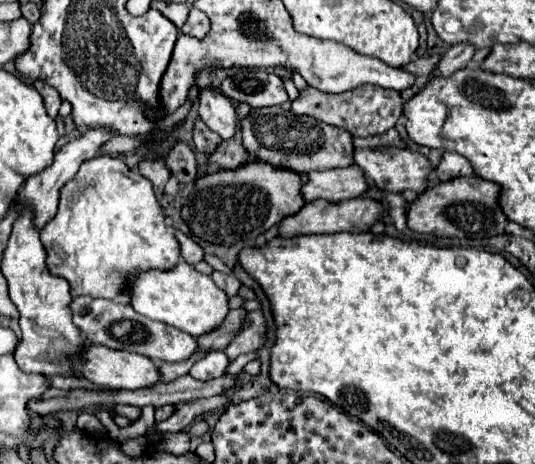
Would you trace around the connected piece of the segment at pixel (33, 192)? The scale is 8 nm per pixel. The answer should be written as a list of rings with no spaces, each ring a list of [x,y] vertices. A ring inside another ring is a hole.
[[[90,128],[90,130],[84,132],[80,138],[72,140],[72,142],[66,142],[66,144],[54,154],[54,162],[52,162],[48,168],[44,168],[42,172],[30,176],[30,178],[24,182],[24,186],[22,186],[22,190],[20,190],[20,194],[18,194],[18,202],[20,202],[20,206],[30,206],[30,208],[34,210],[34,214],[36,214],[34,222],[36,222],[38,228],[42,228],[46,222],[50,222],[50,220],[54,218],[56,208],[58,208],[60,188],[78,172],[78,168],[80,168],[80,164],[82,164],[84,160],[98,156],[98,154],[100,154],[100,148],[102,148],[108,140],[112,140],[112,138],[114,138],[114,132],[108,132],[108,128]]]

